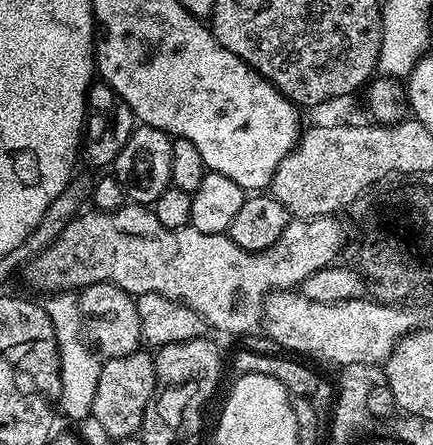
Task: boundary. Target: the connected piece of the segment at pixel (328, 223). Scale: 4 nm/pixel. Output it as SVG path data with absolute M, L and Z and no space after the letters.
M126 203L121 208L116 209L114 213L103 213L100 211L85 211L74 217L71 223L67 223L67 227L63 227L63 231L59 235L59 239L55 239L53 245L47 246L43 252L34 257L28 265L24 266L25 281L33 289L38 289L41 295L52 295L54 293L63 293L66 291L82 291L91 284L113 284L117 288L121 288L123 292L130 295L140 295L142 293L154 293L155 295L163 295L172 301L178 301L180 305L191 307L191 311L195 311L205 320L206 326L210 330L218 329L221 333L249 333L253 328L260 326L263 321L263 310L265 307L265 298L274 291L293 291L302 283L303 279L307 279L307 275L311 275L315 271L325 268L326 265L334 264L338 260L337 252L341 249L341 244L345 241L345 229L337 222L336 216L328 217L310 217L308 219L290 220L289 226L283 231L283 235L279 235L279 239L275 239L275 243L271 243L271 247L267 247L262 253L248 253L246 249L240 249L229 237L228 233L204 233L187 224L178 229L168 229L163 227L163 223L159 223L159 219L155 216L152 208L136 203Z

